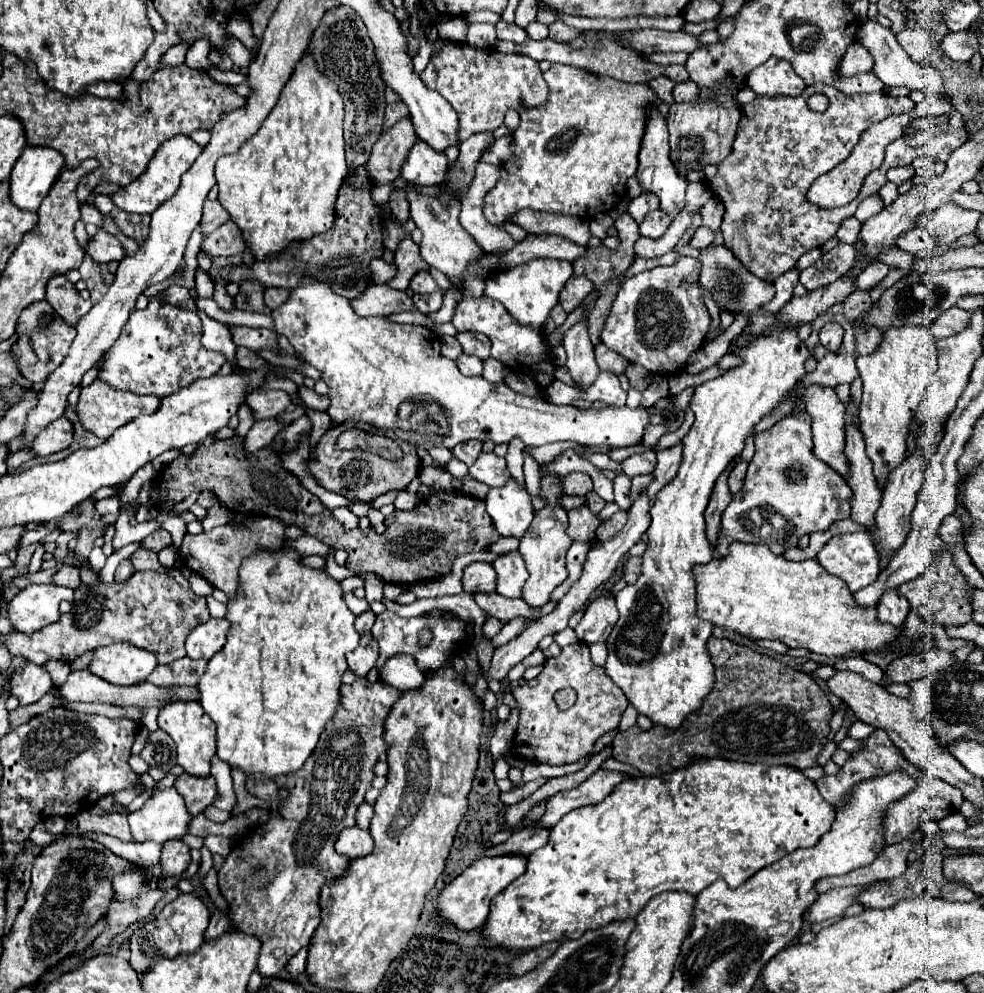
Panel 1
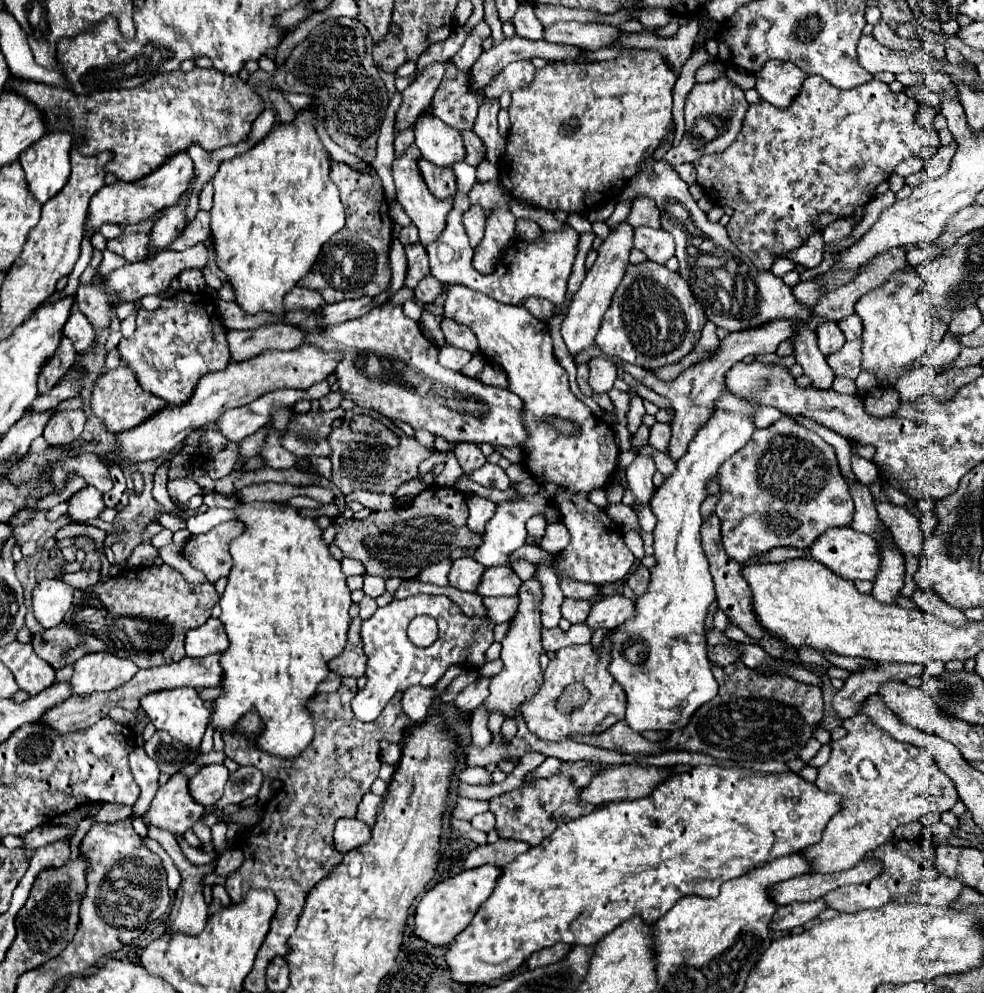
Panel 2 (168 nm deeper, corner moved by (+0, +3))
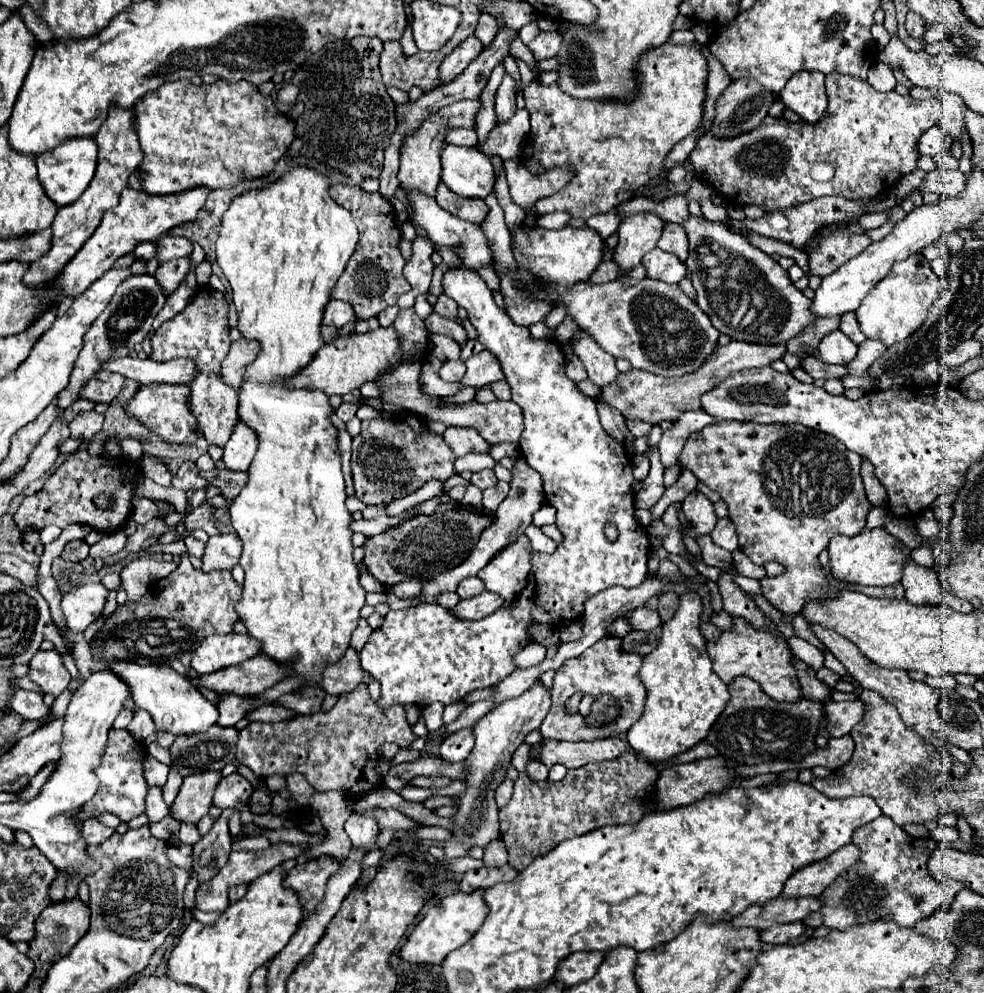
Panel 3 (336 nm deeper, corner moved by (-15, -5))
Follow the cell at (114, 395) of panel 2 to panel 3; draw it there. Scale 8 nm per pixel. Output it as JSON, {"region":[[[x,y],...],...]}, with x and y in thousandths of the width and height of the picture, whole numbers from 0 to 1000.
{"region":[[[149,387],[143,389],[137,401],[133,403],[129,417],[139,421],[147,431],[155,433],[170,445],[178,447],[196,447],[206,437],[202,435],[200,423],[192,413],[192,389],[176,389],[176,387]]]}

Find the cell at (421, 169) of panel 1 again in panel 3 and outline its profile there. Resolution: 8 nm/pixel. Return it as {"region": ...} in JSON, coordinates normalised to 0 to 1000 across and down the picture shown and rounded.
{"region":[[[450,183],[444,189],[442,201],[456,216],[460,216],[460,218],[464,218],[468,222],[477,222],[481,226],[489,226],[493,222],[495,213],[497,213],[497,209],[495,209],[495,205],[491,201],[473,201],[468,197],[464,197],[462,193],[458,193]]]}

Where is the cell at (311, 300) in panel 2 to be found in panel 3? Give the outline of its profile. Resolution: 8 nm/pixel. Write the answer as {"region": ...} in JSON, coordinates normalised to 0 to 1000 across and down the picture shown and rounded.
{"region":[[[336,302],[332,306],[330,316],[328,316],[328,326],[349,330],[349,326],[355,326],[357,322],[361,322],[361,314],[359,314],[357,306],[347,304],[347,302]]]}

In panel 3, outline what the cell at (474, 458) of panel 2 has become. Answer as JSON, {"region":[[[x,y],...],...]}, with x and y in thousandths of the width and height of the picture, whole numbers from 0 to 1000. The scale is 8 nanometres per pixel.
{"region":[[[489,473],[489,475],[483,475],[483,477],[481,477],[479,487],[483,487],[487,493],[493,493],[493,491],[503,489],[503,487],[505,487],[505,481],[503,481],[501,473]]]}

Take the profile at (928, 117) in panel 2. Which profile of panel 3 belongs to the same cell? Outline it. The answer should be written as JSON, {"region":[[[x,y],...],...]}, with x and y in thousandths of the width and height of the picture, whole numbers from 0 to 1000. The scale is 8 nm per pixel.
{"region":[[[946,127],[942,133],[938,133],[938,137],[934,137],[936,155],[950,157],[956,153],[962,153],[966,149],[966,145],[968,143],[960,137],[960,133],[954,133],[954,129],[950,129],[950,127]]]}

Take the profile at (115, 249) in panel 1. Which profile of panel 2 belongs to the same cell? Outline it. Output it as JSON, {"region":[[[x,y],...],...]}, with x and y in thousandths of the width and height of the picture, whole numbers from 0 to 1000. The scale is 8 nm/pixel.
{"region":[[[122,236],[120,240],[110,242],[110,252],[128,260],[130,264],[146,262],[150,258],[150,236]]]}

